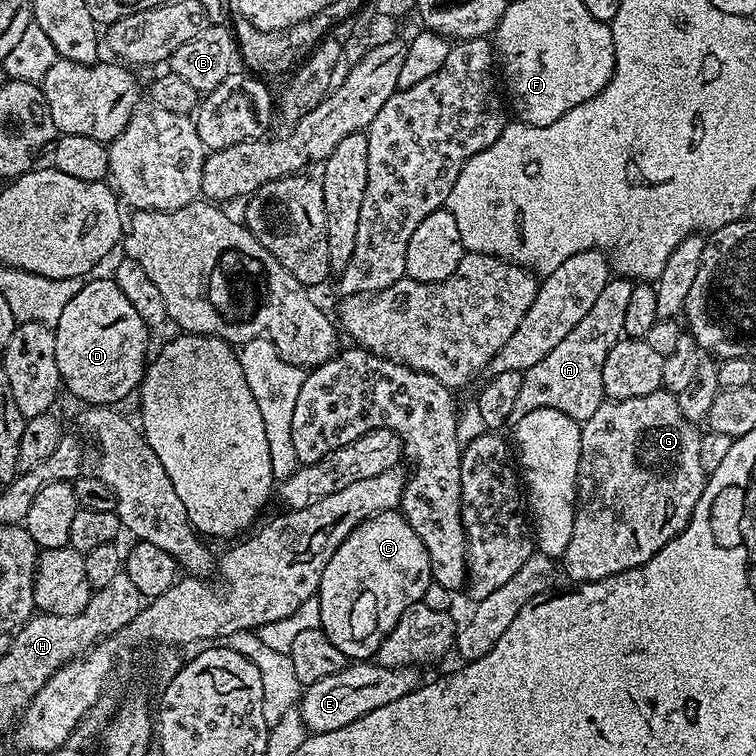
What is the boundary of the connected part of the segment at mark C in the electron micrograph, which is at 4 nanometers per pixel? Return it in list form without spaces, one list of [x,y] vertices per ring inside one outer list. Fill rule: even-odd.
[[[397,510],[395,512],[383,512],[370,519],[362,521],[356,529],[351,532],[334,550],[330,562],[326,562],[326,570],[322,570],[322,582],[318,599],[320,601],[320,627],[342,650],[342,654],[352,662],[368,662],[375,657],[378,646],[394,630],[398,618],[410,610],[410,606],[421,603],[426,588],[432,583],[432,567],[430,566],[430,554],[414,534],[414,526],[406,522],[404,513]]]

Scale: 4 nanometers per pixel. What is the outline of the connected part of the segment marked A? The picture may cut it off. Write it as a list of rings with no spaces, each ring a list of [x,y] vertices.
[[[627,278],[609,279],[602,294],[598,294],[594,306],[590,306],[586,318],[582,318],[582,322],[578,322],[578,326],[574,326],[574,330],[570,330],[570,334],[566,334],[566,338],[562,338],[562,342],[558,342],[558,346],[554,346],[554,350],[550,350],[550,354],[542,358],[542,362],[534,362],[534,366],[525,370],[514,405],[513,421],[521,420],[526,414],[530,414],[530,410],[558,410],[583,422],[590,418],[590,414],[594,414],[594,410],[598,410],[598,406],[606,399],[602,386],[602,366],[606,363],[606,354],[610,354],[612,347],[624,336],[623,322],[633,285],[633,281]]]

